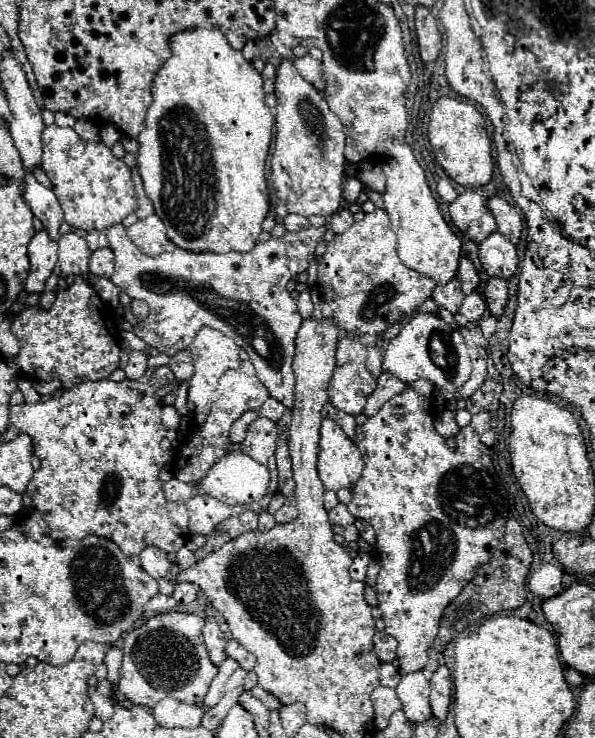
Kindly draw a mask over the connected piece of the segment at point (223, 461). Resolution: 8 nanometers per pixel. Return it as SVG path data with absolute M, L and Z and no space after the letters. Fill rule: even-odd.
M233 450L211 466L207 494L223 504L251 504L267 492L269 478L267 466L253 460L245 450Z

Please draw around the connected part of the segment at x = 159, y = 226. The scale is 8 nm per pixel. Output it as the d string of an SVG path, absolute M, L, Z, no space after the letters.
M155 214L137 220L127 230L127 234L149 256L157 256L169 246L169 240L165 236L165 224Z

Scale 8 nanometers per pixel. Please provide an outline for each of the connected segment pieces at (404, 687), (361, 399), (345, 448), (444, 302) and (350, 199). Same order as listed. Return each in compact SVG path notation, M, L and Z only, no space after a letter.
M423 672L405 674L395 688L399 700L403 702L403 712L411 722L427 722L431 720L431 706L429 706L429 680Z
M347 362L335 368L327 392L333 408L357 416L363 412L365 400L375 392L375 388L377 388L375 374L371 374L363 364Z
M333 420L321 422L317 472L325 490L351 490L363 472L363 460L353 440L347 438L341 426Z
M453 278L449 280L447 284L441 284L433 290L431 298L445 310L449 310L451 314L457 314L459 312L459 306L463 304L463 298L465 294L461 292L461 286L459 286L459 280Z
M357 178L345 180L345 184L343 184L343 200L347 204L353 204L359 194L361 194L361 182Z

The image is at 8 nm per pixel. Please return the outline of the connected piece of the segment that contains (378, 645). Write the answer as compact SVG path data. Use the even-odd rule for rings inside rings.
M377 632L373 636L373 646L375 646L375 654L381 662L391 662L395 660L395 646L397 640L391 638L387 632Z

